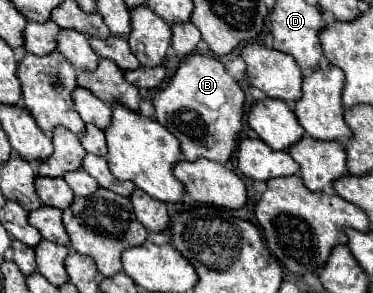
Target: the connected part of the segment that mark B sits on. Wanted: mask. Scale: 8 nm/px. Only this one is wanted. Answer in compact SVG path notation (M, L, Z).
M201 53L181 59L173 77L153 97L157 121L179 139L185 159L195 161L203 157L215 163L227 163L235 149L237 133L243 127L243 101L245 95L239 83L225 71L223 63Z

